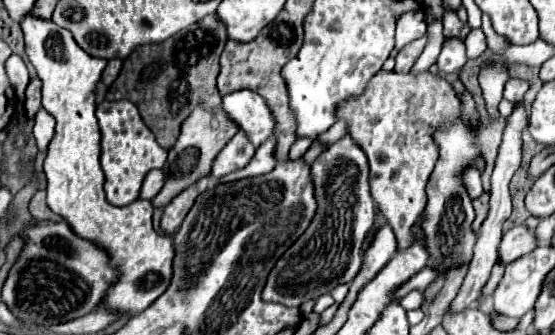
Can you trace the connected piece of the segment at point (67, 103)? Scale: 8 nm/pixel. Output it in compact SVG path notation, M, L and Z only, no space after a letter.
M26 16L22 20L26 54L44 84L44 108L56 118L54 142L48 146L44 172L48 180L48 208L62 216L74 234L102 248L110 264L120 270L118 282L110 284L100 308L114 310L126 318L146 310L170 282L172 242L152 226L150 200L134 200L128 206L112 206L104 198L100 156L100 130L94 116L94 88L106 66L104 58L86 54L72 38L72 32L52 20Z

